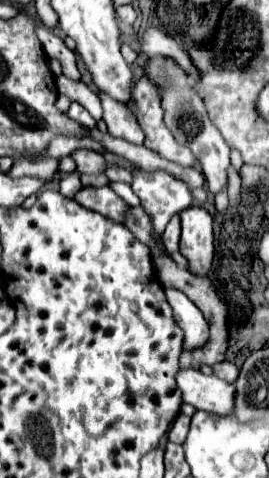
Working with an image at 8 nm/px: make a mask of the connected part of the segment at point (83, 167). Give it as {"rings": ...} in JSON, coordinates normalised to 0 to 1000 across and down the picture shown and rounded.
{"rings":[[[290,312],[268,320],[268,333],[290,345],[290,362],[327,362],[327,366],[357,366],[357,362],[387,362],[394,354],[394,337],[379,324],[349,320],[349,316],[320,316],[320,312]]]}

